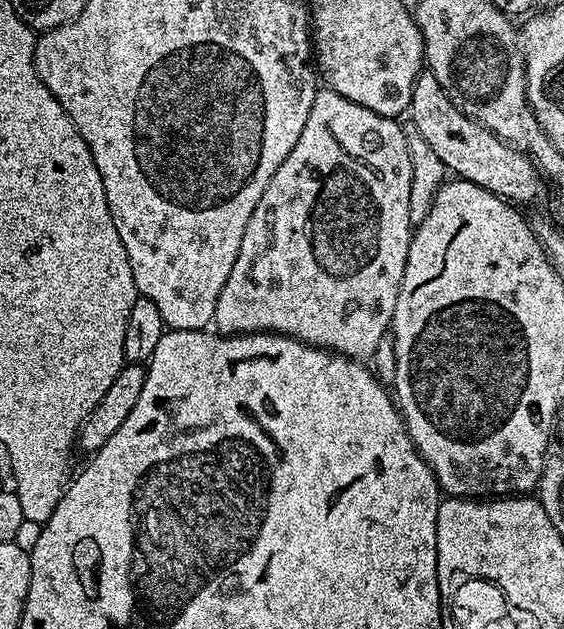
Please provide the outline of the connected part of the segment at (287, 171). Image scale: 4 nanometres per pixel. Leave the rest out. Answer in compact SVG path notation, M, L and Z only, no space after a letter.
M320 87L313 98L313 106L309 110L309 118L305 118L305 130L301 130L301 138L297 138L297 146L289 150L285 162L277 166L269 186L265 186L265 194L261 194L261 202L257 202L257 210L253 210L253 218L249 218L249 226L245 226L245 238L241 238L241 250L237 250L237 262L233 262L233 270L229 270L229 278L221 290L221 298L217 298L217 310L213 321L220 333L237 336L248 332L277 332L285 326L285 318L281 310L289 308L289 302L283 300L285 292L281 288L295 286L361 286L361 306L385 306L385 316L375 316L375 324L379 332L375 340L379 345L384 343L391 327L393 310L397 306L397 298L401 290L401 282L405 278L405 262L409 258L411 233L413 227L409 220L409 194L411 178L411 156L406 145L404 125L398 119L382 116L365 106L357 106L357 102L349 102L349 98L341 98L331 88Z

